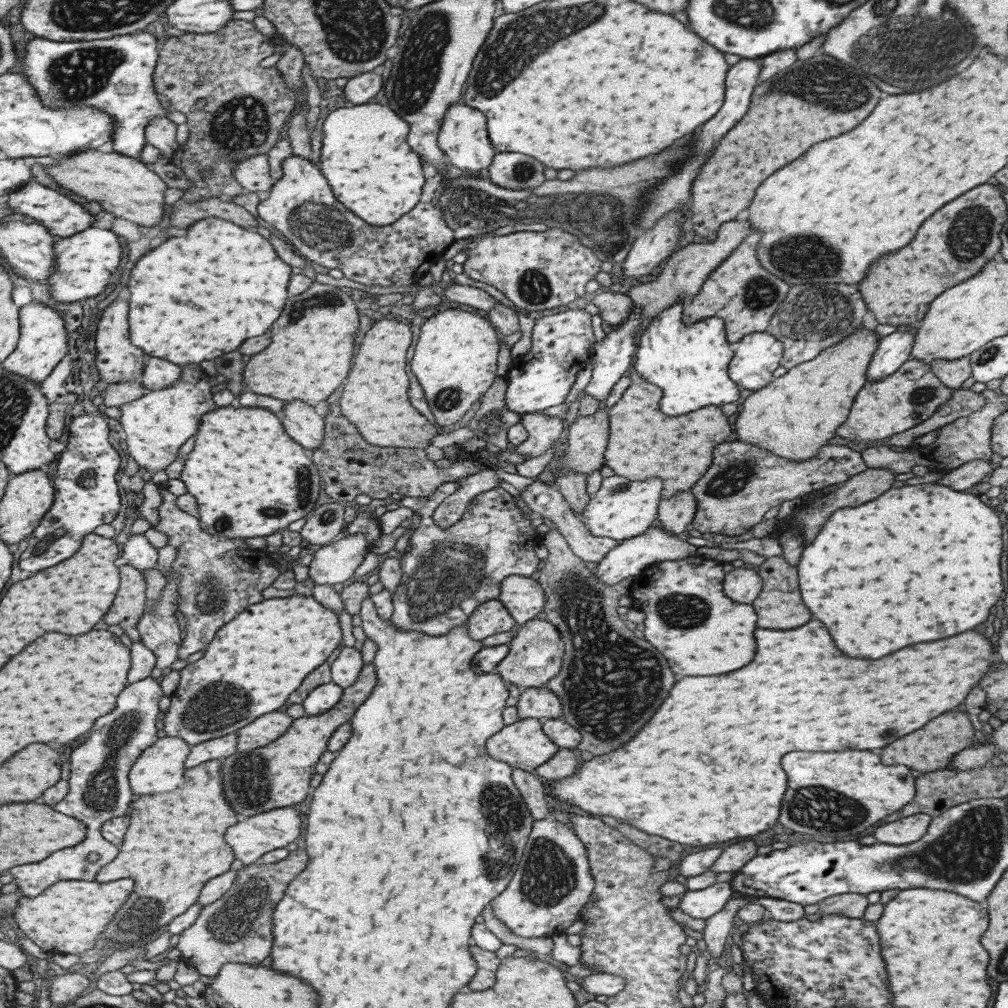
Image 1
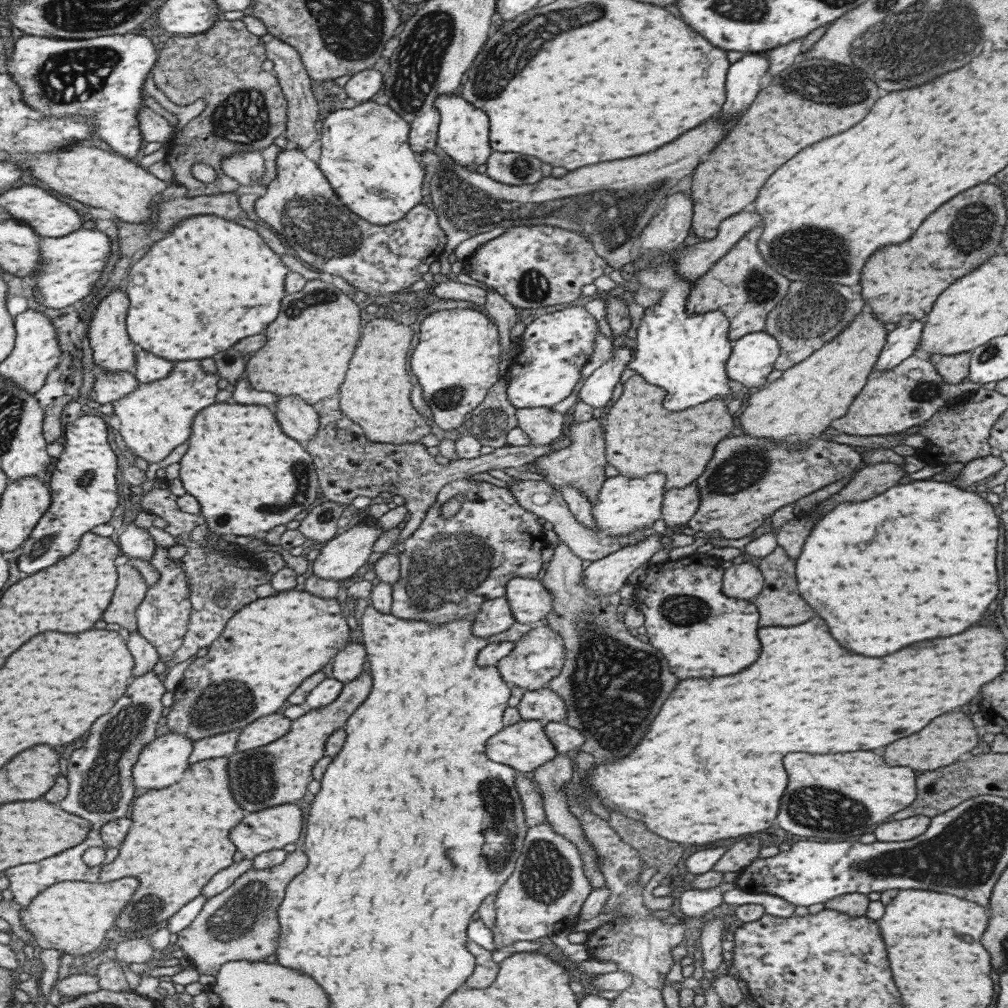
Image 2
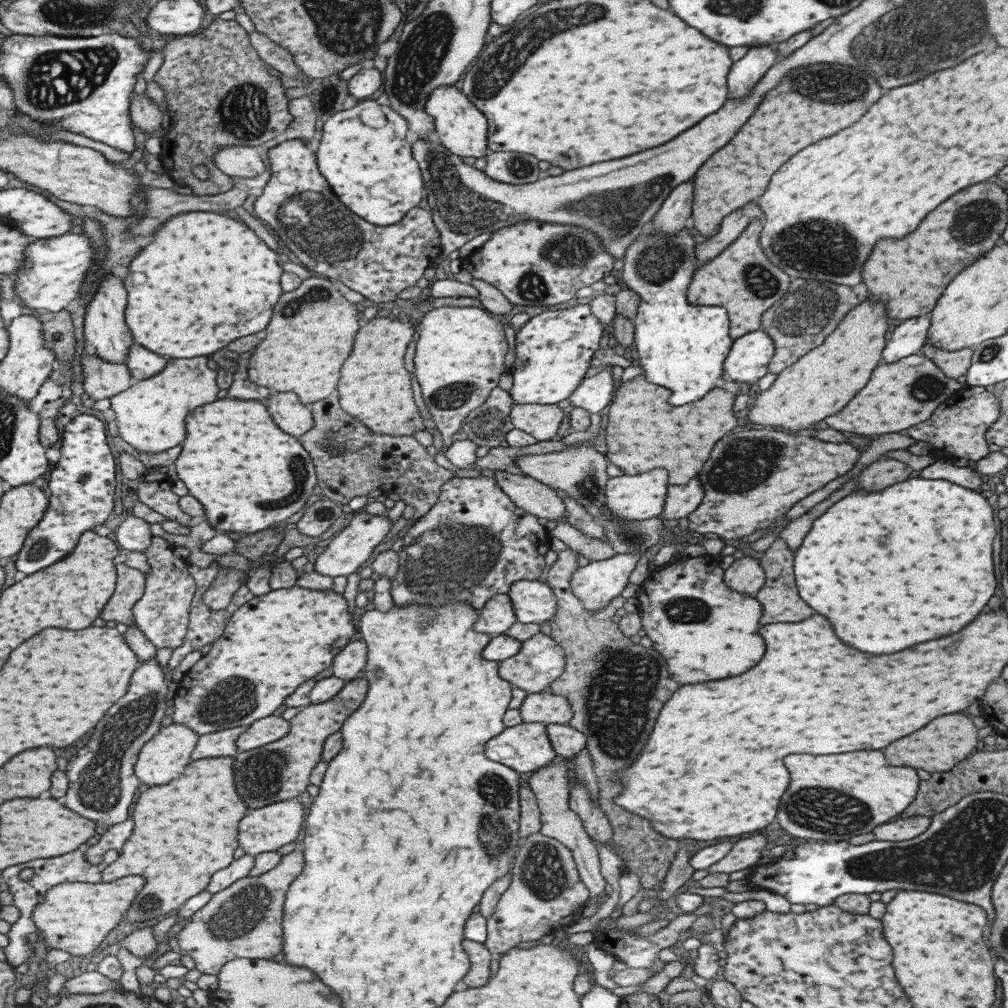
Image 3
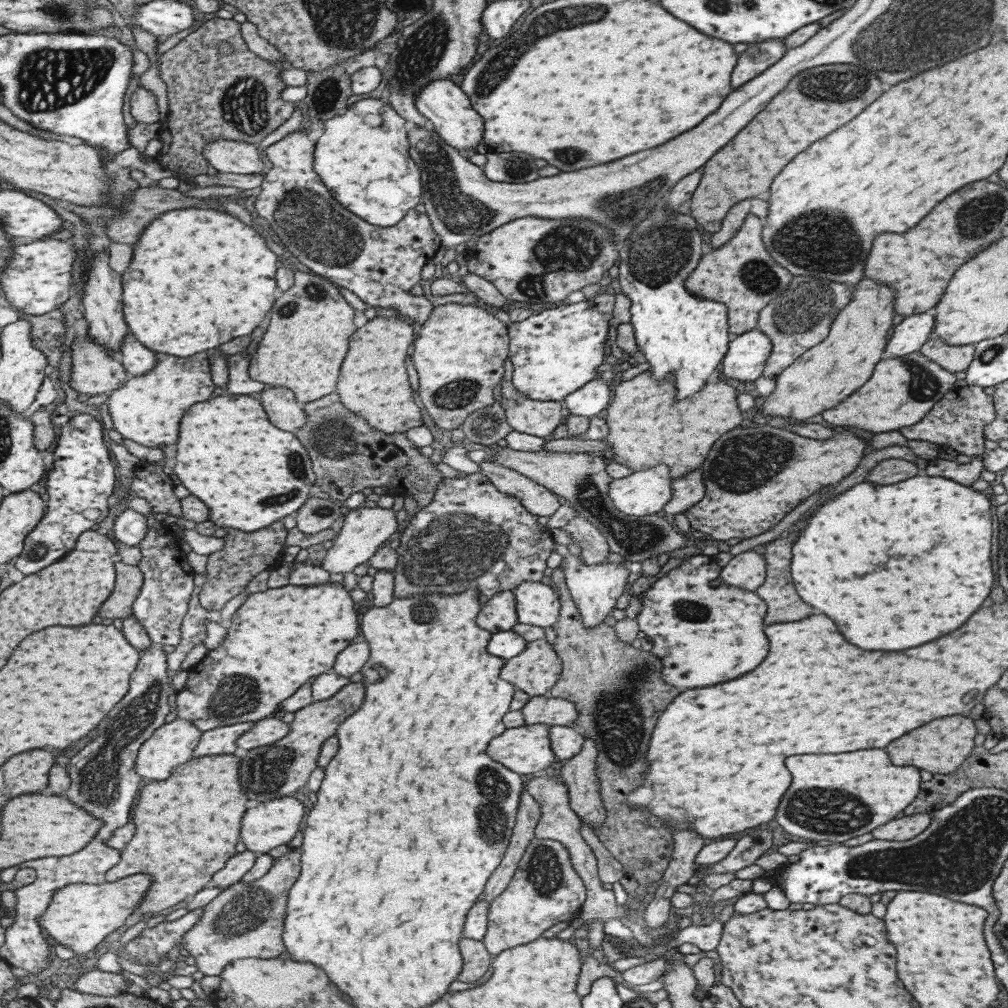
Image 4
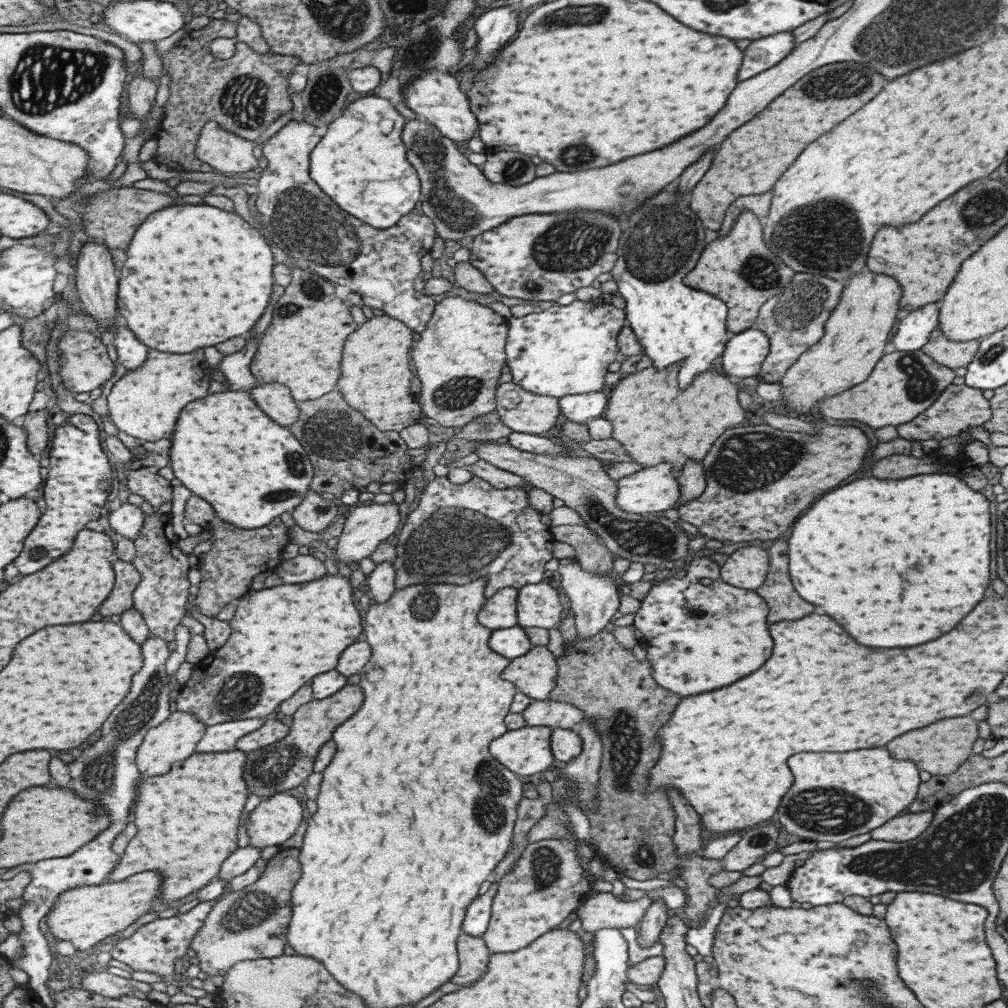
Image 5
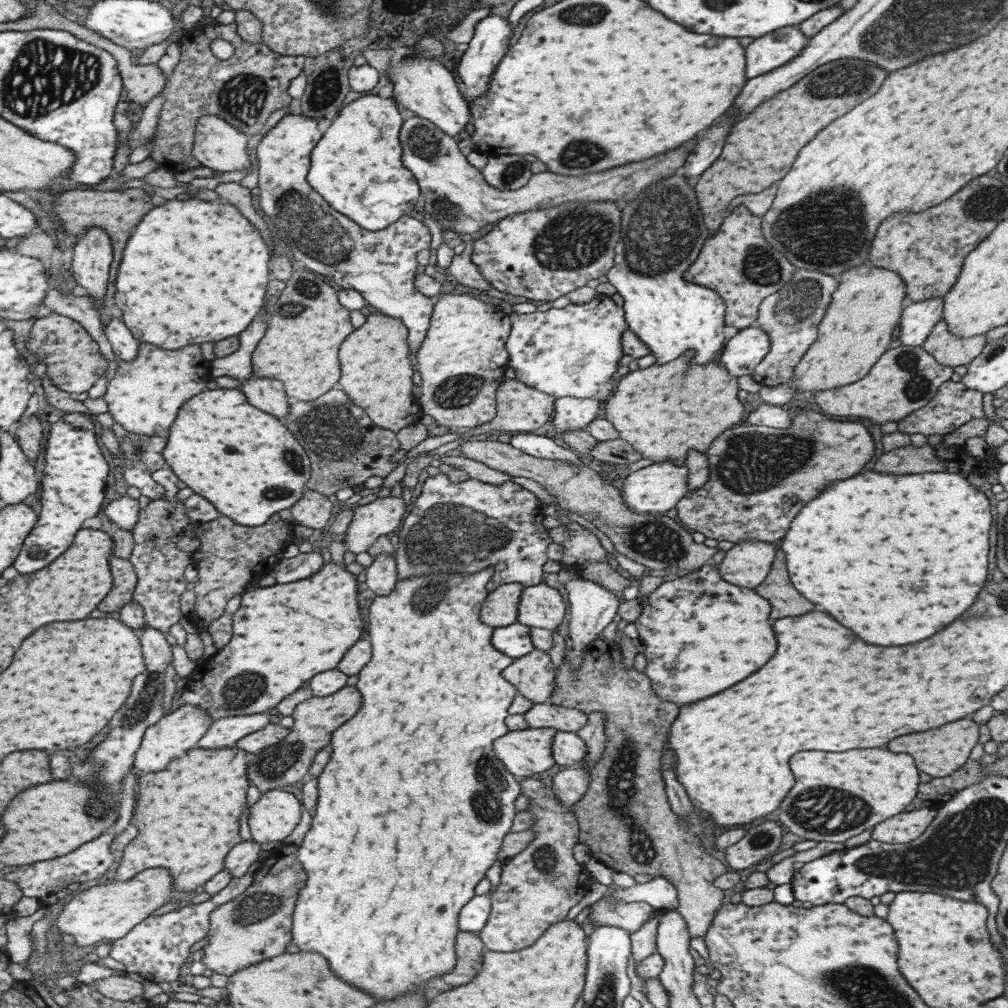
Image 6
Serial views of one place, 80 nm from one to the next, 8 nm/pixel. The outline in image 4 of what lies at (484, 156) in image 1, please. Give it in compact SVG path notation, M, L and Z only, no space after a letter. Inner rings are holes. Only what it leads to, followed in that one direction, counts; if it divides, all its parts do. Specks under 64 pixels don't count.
M451 79L432 80L421 87L415 100L415 109L423 116L436 135L450 147L458 150L472 150L483 139L483 122L473 110L468 97Z

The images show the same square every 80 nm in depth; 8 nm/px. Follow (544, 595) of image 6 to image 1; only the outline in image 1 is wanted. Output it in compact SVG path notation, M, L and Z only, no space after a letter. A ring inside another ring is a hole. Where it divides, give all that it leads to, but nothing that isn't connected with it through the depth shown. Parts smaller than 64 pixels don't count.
M512 575L499 582L499 602L517 626L542 612L545 596L538 582L529 577Z

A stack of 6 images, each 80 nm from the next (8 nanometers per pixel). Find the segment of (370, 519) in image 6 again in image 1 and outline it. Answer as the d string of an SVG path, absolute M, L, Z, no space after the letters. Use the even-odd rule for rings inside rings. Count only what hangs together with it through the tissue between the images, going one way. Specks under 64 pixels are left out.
M350 534L321 546L309 565L310 579L314 584L329 586L349 580L365 556L367 541L365 535Z

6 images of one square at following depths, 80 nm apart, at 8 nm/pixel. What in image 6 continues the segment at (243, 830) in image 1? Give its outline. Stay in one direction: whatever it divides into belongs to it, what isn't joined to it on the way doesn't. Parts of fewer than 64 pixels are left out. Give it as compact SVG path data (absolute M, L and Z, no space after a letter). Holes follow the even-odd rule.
M265 791L261 800L249 810L251 838L261 844L282 841L297 828L301 814L303 804L291 792Z

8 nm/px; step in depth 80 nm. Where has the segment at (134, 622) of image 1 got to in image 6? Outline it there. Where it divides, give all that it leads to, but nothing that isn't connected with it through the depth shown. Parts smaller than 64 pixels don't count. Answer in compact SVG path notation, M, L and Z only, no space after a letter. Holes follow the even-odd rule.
M113 557L112 560L114 586L113 592L105 598L105 604L101 604L99 610L103 612L115 612L122 610L134 601L133 594L137 590L138 580L136 568L130 559Z

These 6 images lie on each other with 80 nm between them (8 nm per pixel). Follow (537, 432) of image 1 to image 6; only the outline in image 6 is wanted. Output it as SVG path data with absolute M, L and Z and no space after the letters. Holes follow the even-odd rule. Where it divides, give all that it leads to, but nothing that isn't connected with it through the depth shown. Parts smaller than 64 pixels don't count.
M504 379L495 391L496 413L487 423L476 426L476 433L492 433L493 430L503 430L505 433L529 433L550 420L553 414L554 396L529 388L517 379Z

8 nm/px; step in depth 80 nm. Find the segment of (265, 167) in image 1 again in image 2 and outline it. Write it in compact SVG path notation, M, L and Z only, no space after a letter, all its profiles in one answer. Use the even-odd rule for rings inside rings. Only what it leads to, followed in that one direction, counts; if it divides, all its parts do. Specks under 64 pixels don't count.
M261 151L237 153L225 160L223 172L247 190L265 176L265 160Z

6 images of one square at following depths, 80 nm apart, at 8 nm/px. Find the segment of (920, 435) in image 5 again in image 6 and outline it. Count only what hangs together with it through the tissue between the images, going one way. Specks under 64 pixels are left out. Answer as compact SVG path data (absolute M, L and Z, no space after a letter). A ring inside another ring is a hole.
M946 380L938 386L932 399L924 407L910 412L898 420L896 430L905 434L923 434L925 437L933 434L948 434L971 418L983 418L981 405L982 393L967 388L961 382Z

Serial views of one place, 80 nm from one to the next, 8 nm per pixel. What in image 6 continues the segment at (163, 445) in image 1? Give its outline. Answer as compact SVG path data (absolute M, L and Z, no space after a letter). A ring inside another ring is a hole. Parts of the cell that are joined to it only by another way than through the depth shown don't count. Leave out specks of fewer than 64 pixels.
M141 344L136 359L117 359L116 375L108 382L105 400L113 420L119 421L128 432L144 435L163 435L169 432L181 406L193 396L207 390L209 372L201 346L193 344L177 352L157 348L155 344Z

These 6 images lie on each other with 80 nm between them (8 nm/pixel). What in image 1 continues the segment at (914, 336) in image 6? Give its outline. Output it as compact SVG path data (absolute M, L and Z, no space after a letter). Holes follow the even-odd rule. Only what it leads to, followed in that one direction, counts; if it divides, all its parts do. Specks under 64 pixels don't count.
M909 328L907 332L894 331L881 337L867 366L866 380L873 381L889 376L909 359L914 334L915 328Z

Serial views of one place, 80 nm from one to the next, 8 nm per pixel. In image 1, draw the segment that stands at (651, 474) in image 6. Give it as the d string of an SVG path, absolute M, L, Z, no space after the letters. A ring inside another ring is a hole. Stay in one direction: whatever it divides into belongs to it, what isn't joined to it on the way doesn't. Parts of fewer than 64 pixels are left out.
M603 477L599 489L591 494L584 511L579 515L593 536L625 540L645 532L657 516L661 496L661 479L649 477L631 482L625 477Z

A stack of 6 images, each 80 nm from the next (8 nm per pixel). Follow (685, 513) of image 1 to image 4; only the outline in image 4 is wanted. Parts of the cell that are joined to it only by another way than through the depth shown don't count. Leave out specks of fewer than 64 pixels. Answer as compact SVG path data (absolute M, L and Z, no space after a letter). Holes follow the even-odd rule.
M699 470L689 472L687 476L673 479L671 483L671 496L669 502L662 508L661 514L681 514L692 504L699 502L705 494L702 474Z

